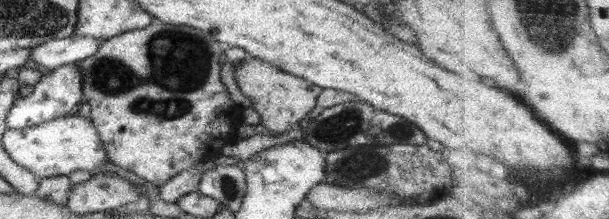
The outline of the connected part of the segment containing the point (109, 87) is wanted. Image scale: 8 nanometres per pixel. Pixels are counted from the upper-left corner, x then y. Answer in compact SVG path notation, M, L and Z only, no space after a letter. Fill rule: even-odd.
M153 20L145 29L139 29L135 31L127 31L116 37L107 39L99 45L97 53L83 59L79 63L81 68L82 79L82 92L85 97L85 102L89 103L91 113L89 119L96 131L99 133L99 138L105 148L105 153L108 159L123 167L133 171L137 177L141 177L149 183L153 183L157 186L163 185L168 179L171 179L174 175L177 175L180 171L192 168L198 160L211 158L213 155L221 153L221 149L227 144L229 139L229 133L235 130L236 126L242 122L242 110L243 107L233 101L233 98L229 95L223 80L221 79L221 61L223 57L223 50L225 46L217 42L211 35L188 26L174 26L169 23L162 23L158 20Z

